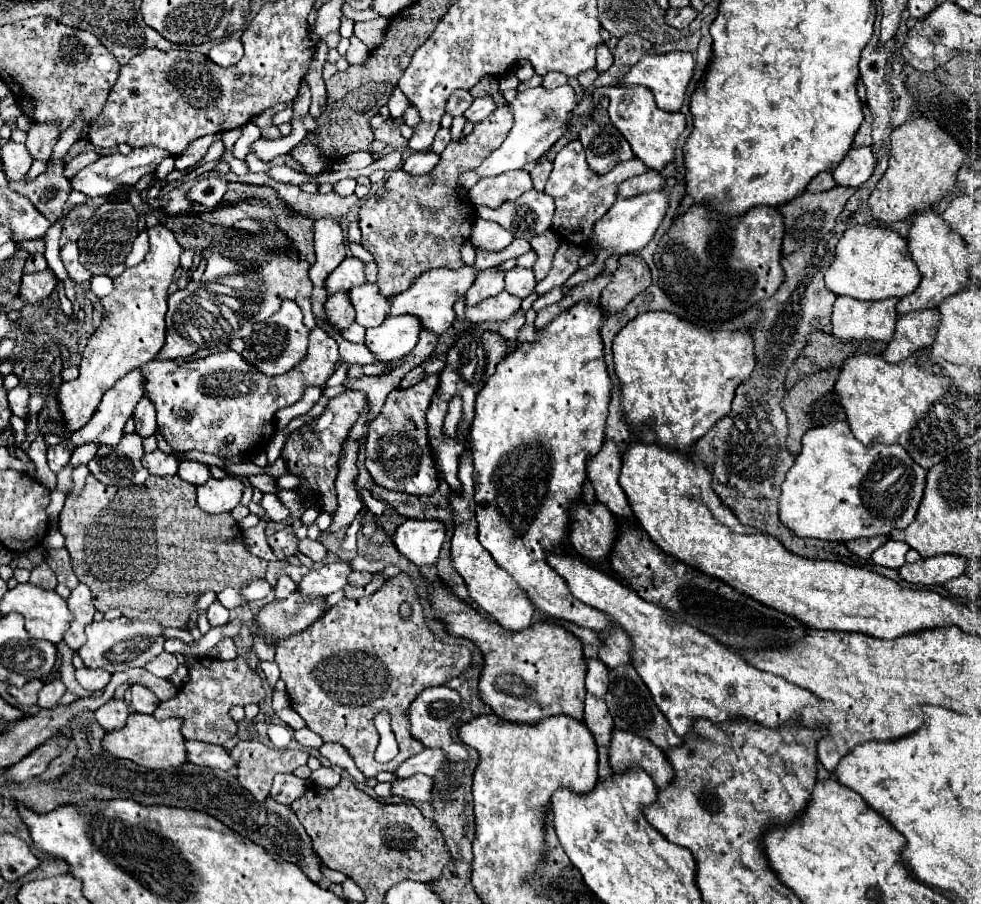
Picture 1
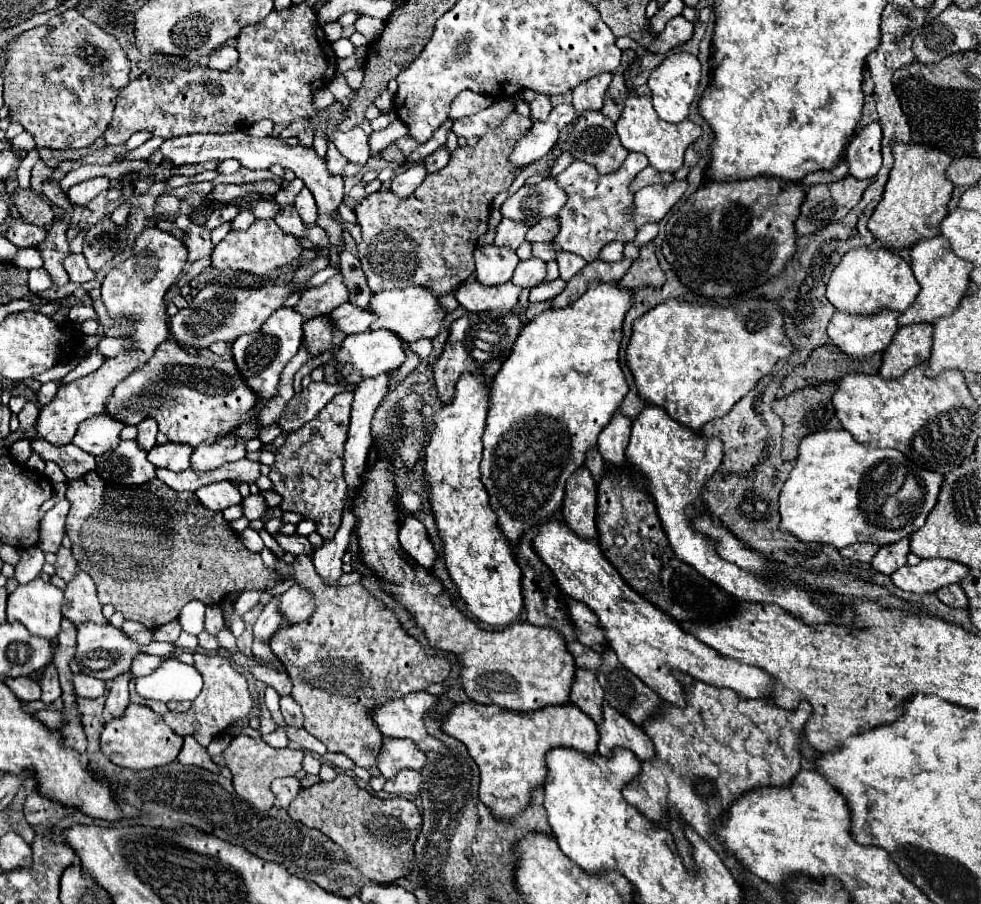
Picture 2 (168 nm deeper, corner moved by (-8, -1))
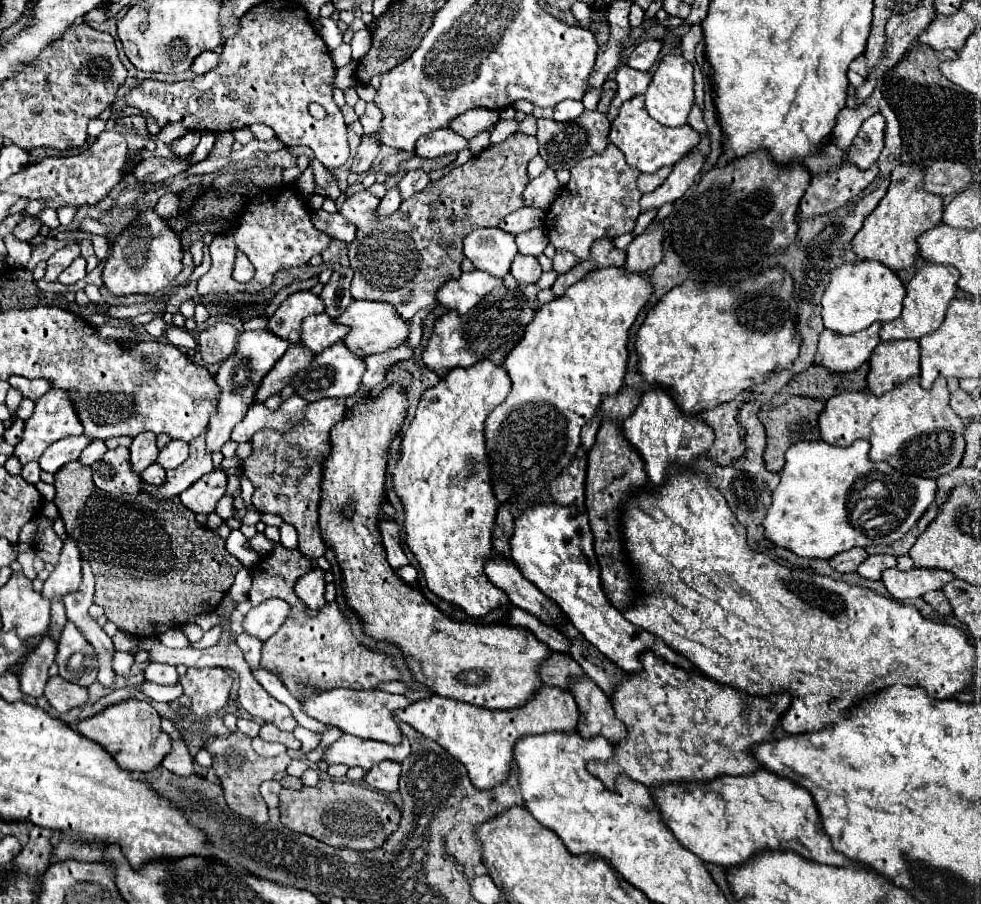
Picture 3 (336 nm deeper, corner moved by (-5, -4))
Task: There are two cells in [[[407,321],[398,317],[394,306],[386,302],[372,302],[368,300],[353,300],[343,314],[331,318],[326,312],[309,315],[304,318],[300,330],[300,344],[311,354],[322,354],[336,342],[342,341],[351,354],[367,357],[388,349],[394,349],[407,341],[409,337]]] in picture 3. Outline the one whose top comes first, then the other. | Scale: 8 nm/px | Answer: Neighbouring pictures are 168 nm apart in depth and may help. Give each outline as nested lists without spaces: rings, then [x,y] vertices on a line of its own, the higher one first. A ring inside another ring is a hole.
[[[354,299],[343,314],[332,319],[342,326],[347,326],[348,332],[342,338],[342,342],[351,351],[351,354],[358,355],[358,357],[367,357],[370,354],[394,349],[402,345],[403,341],[407,341],[410,334],[407,321],[398,317],[395,313],[394,306],[390,306],[386,302]]]
[[[326,312],[309,315],[304,318],[300,330],[300,344],[311,354],[322,354],[347,335],[347,326],[333,321]]]

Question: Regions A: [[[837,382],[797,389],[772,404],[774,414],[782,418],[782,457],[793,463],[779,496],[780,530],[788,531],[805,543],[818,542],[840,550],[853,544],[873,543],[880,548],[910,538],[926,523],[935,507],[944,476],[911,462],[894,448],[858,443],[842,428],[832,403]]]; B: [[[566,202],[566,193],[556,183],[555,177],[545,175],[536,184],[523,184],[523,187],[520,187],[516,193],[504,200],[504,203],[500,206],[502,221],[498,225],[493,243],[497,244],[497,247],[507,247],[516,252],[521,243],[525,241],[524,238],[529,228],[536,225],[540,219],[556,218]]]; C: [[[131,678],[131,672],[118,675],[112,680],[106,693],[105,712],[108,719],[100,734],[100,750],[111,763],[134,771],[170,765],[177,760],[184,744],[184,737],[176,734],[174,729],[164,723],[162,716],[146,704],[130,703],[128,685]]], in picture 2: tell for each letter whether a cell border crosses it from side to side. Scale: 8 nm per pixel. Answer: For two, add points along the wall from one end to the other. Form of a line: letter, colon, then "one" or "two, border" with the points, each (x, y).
A: two, border (841, 428), (818, 430), (806, 435), (798, 444), (798, 453), (793, 463)
B: two, border (502, 218), (507, 217), (519, 220), (528, 228)
C: two, border (130, 703), (118, 718), (108, 719)

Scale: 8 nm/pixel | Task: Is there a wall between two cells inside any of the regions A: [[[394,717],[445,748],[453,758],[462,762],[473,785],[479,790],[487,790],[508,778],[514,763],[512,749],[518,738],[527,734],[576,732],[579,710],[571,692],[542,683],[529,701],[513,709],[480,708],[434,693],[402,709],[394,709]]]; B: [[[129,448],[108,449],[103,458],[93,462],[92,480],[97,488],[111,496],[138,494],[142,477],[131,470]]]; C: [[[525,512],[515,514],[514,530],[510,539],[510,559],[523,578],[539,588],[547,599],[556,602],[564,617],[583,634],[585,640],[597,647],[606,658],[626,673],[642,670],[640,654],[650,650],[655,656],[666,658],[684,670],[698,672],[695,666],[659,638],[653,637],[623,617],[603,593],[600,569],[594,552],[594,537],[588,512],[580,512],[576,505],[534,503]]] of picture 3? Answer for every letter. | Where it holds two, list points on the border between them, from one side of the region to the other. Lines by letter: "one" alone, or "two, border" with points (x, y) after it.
A: one
B: one
C: one

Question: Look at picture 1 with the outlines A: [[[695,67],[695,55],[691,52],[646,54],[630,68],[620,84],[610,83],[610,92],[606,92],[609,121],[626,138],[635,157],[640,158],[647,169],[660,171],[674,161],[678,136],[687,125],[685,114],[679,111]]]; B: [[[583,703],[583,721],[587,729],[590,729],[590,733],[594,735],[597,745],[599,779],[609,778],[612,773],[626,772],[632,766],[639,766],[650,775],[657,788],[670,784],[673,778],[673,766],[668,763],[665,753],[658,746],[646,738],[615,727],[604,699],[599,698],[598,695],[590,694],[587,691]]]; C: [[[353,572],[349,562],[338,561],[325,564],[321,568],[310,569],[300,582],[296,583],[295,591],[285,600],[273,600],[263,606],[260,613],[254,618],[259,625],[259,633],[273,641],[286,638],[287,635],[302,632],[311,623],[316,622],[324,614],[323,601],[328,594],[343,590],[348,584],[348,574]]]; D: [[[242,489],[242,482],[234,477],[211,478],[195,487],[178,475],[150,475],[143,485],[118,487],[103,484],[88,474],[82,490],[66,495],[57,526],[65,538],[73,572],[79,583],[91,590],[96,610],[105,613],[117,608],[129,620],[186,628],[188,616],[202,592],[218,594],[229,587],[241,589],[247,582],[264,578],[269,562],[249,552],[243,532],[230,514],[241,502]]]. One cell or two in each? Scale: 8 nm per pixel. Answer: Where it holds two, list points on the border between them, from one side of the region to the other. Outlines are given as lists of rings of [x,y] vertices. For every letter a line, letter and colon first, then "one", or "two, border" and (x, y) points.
A: two, border (620, 84), (644, 85), (650, 91), (654, 103), (660, 109), (667, 112), (678, 112)
B: two, border (614, 726), (610, 731), (609, 747), (607, 750), (609, 767), (612, 772)
C: two, border (296, 592), (304, 599), (314, 600), (318, 597), (324, 597)
D: two, border (195, 487), (195, 501), (203, 509), (212, 513), (224, 511), (229, 513)

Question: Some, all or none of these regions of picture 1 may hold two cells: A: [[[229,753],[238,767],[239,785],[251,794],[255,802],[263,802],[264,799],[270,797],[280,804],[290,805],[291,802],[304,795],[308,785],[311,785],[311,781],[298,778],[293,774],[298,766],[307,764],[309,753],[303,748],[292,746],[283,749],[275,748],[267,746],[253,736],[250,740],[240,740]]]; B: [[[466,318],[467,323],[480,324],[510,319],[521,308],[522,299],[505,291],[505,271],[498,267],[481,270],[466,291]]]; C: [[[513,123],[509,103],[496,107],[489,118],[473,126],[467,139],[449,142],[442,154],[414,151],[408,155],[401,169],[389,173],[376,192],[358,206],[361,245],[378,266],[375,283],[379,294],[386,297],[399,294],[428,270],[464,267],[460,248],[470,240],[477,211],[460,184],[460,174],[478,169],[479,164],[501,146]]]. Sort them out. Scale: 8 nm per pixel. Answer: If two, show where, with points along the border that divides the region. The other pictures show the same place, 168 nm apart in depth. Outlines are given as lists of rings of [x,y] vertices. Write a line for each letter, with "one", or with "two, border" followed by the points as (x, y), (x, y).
A: two, border (292, 773), (277, 773), (272, 778), (272, 783), (268, 790), (269, 796)
B: two, border (504, 291), (502, 290), (495, 295), (486, 297), (475, 304), (466, 305)
C: two, border (439, 154), (437, 163), (431, 170), (419, 176), (412, 176), (401, 169)

